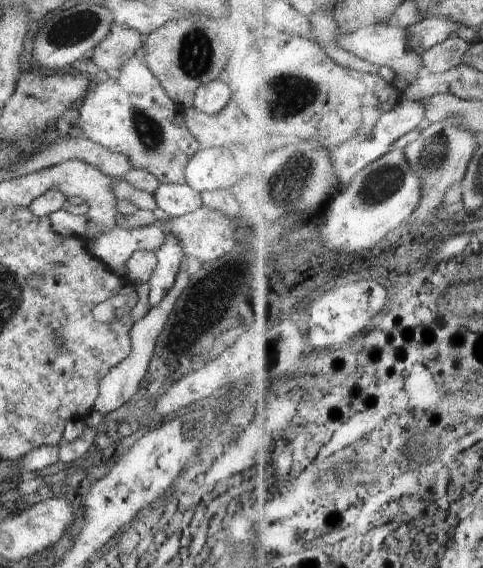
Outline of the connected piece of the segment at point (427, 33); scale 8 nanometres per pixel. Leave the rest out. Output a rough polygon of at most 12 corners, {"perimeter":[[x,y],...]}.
{"perimeter":[[451,17],[425,18],[409,27],[413,49],[431,49],[463,25]]}

